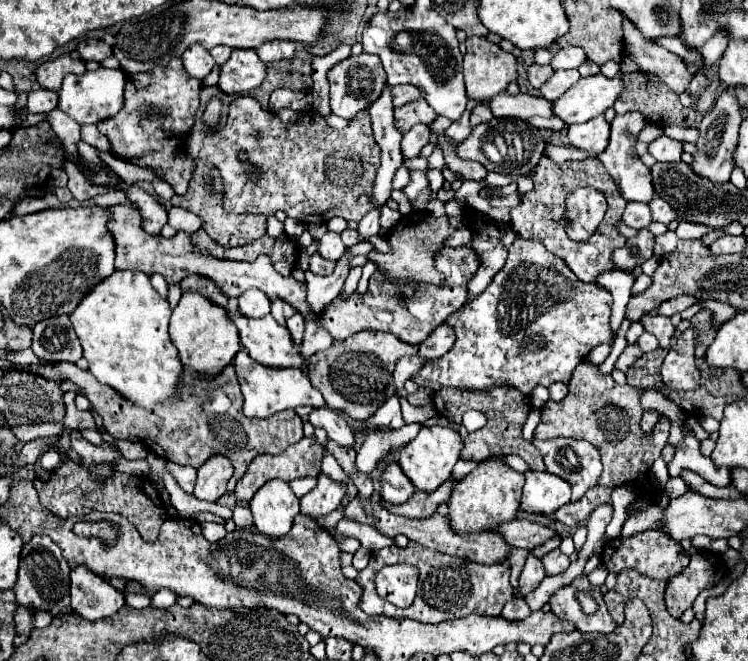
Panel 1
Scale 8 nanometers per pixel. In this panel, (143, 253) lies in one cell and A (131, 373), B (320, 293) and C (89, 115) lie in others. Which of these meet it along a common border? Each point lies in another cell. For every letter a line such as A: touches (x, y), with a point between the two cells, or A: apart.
A: touches (134, 270)
B: touches (305, 296)
C: apart

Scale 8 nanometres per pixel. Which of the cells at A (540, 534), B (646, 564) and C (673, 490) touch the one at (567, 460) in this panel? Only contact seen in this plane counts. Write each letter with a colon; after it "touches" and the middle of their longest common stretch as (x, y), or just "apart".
A: apart
B: apart
C: apart

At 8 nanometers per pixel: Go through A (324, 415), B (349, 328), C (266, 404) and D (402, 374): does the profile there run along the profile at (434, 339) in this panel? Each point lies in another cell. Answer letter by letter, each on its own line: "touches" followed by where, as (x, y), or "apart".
A: touches (332, 408)
B: touches (391, 333)
C: touches (316, 387)
D: touches (396, 363)

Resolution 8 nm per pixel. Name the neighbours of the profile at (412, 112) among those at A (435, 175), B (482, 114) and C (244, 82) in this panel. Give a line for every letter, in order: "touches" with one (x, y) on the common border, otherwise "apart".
A: apart
B: apart
C: apart

